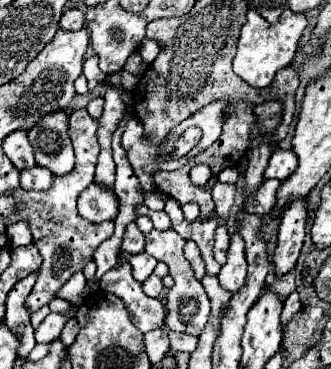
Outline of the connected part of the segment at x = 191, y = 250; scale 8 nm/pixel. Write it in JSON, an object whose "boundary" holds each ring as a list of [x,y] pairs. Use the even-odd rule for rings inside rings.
{"boundary":[[[186,241],[186,245],[184,245],[184,257],[192,265],[196,279],[202,279],[206,275],[206,269],[204,269],[204,261],[200,257],[200,249],[198,249],[198,245],[194,241]]]}

